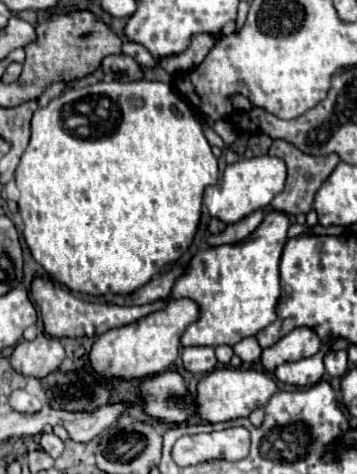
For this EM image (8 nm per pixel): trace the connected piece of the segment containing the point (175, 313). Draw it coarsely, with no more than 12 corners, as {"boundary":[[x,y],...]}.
{"boundary":[[168,298],[90,350],[102,376],[146,378],[170,368],[180,336],[200,318],[190,298]]}

